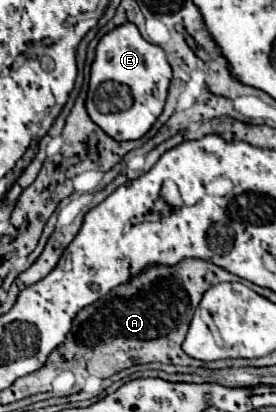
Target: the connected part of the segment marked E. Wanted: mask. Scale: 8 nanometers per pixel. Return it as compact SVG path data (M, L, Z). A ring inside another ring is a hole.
M130 22L122 24L112 32L108 32L96 48L88 100L86 100L88 114L114 140L120 142L138 140L154 126L154 122L162 114L170 80L172 80L172 68L166 60L164 50L156 44L146 42L134 24ZM106 84L108 84L108 94L106 94ZM122 88L128 88L130 96L126 96L126 90ZM112 92L116 98L110 96Z

